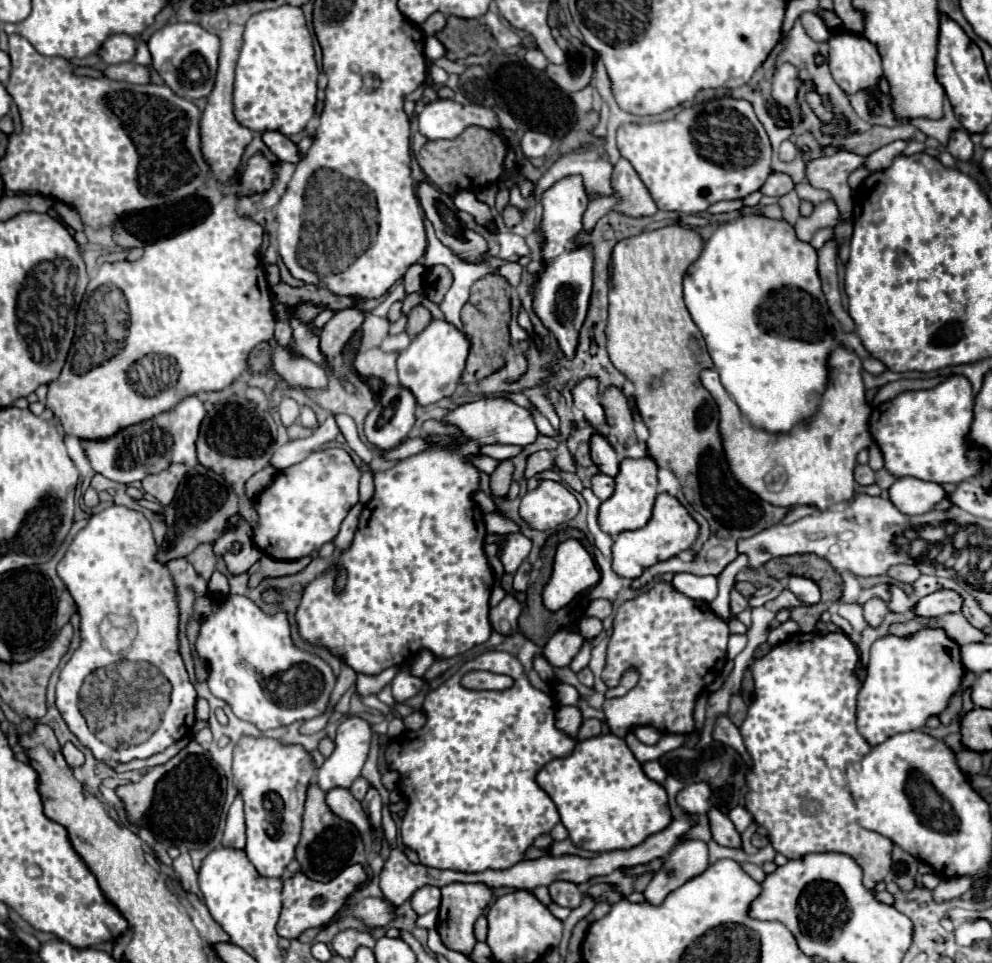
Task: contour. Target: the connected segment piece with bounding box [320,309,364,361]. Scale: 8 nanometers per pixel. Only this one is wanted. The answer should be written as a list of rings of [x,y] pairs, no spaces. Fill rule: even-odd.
[[[344,309],[338,311],[320,333],[320,351],[326,361],[334,361],[352,333],[362,325],[364,313],[360,309]]]

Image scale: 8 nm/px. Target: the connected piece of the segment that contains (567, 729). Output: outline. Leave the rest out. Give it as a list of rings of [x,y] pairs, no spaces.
[[[558,707],[556,709],[556,727],[564,731],[566,735],[572,735],[572,739],[578,735],[578,729],[582,725],[582,713],[578,707]]]

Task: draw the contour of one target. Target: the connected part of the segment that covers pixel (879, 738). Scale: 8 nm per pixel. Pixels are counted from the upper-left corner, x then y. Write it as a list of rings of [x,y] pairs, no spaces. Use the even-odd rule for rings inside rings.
[[[926,627],[912,635],[884,635],[870,647],[866,679],[858,691],[856,727],[866,743],[880,745],[888,737],[922,729],[932,715],[940,715],[964,677],[960,647],[944,629]]]

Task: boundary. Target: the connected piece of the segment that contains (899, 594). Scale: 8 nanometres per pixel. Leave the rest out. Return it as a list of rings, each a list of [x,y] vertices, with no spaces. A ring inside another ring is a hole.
[[[892,585],[890,593],[892,593],[892,601],[888,603],[888,607],[890,607],[892,611],[896,611],[896,613],[912,611],[912,607],[916,605],[916,603],[914,603],[914,599],[910,599],[910,597],[900,589],[900,587],[894,587],[894,585]]]

